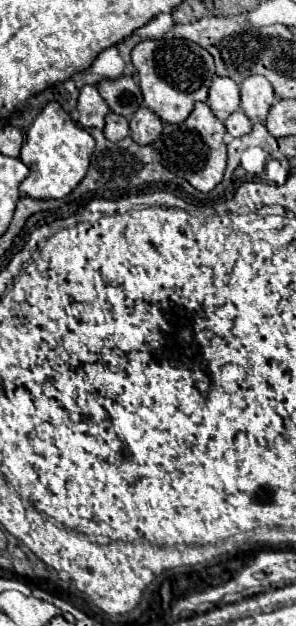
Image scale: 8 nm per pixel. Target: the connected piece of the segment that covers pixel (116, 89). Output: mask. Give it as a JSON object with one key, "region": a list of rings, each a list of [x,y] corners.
{"region":[[[131,76],[105,78],[97,84],[97,90],[111,108],[111,112],[121,114],[125,118],[129,118],[133,112],[137,112],[143,106],[141,88]]]}

